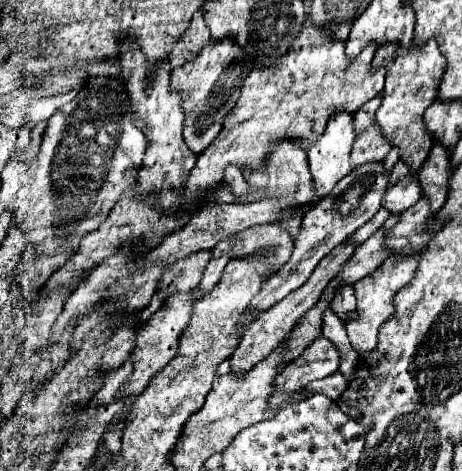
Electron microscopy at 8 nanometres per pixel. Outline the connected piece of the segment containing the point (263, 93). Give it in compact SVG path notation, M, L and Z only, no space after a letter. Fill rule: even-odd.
M306 15L302 31L294 39L290 51L280 57L272 57L246 77L240 99L226 117L222 133L218 133L218 137L202 151L196 167L188 175L182 207L194 211L196 205L192 199L200 197L200 193L208 187L222 183L224 167L228 163L234 163L240 169L256 169L268 151L268 141L278 137L316 139L336 109L358 111L368 99L380 95L386 67L374 71L374 53L376 45L370 43L358 57L348 59L344 53L344 41L332 37L324 29L318 29Z

